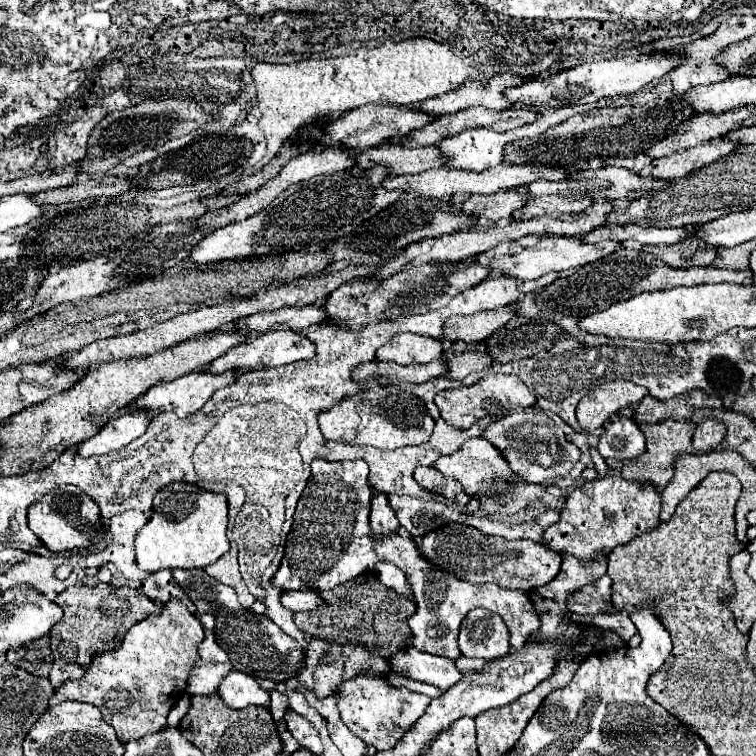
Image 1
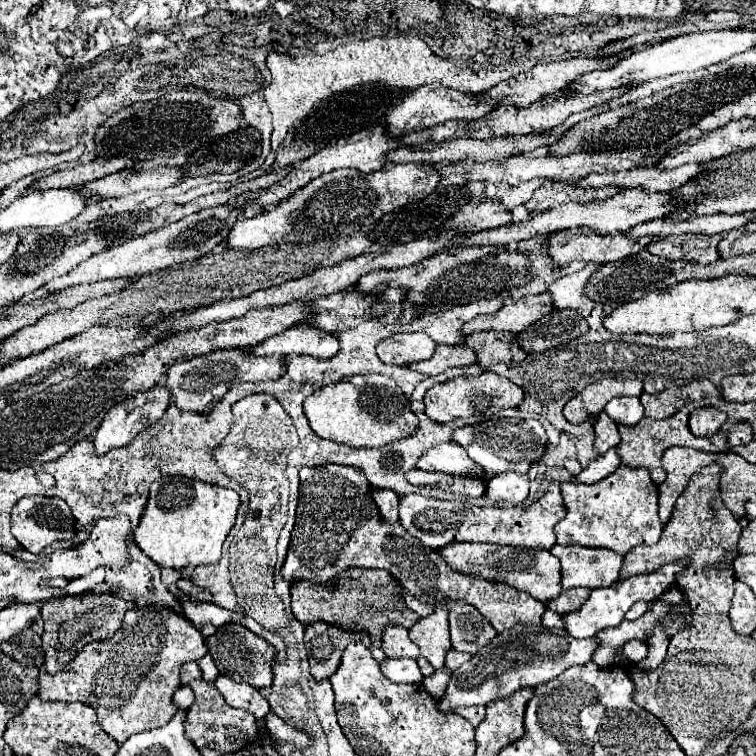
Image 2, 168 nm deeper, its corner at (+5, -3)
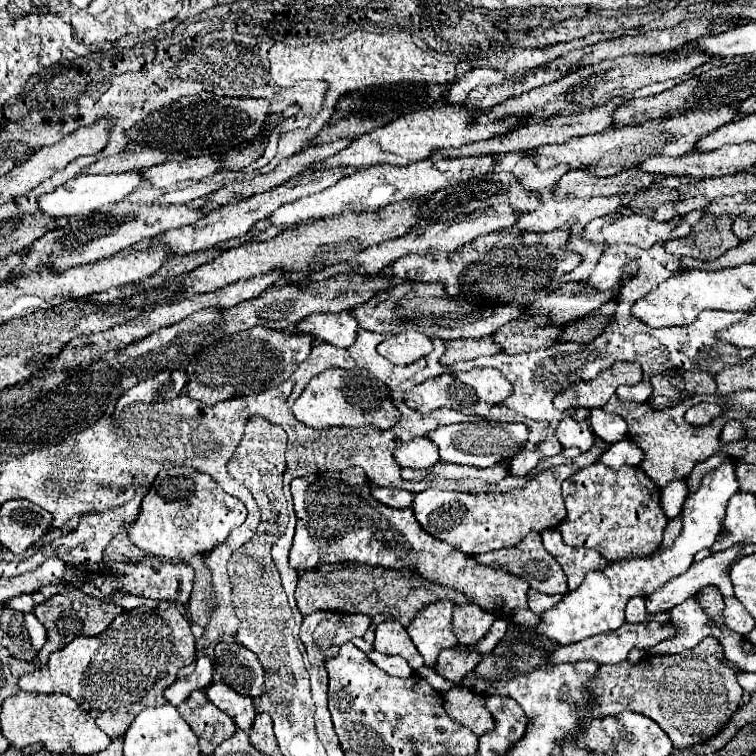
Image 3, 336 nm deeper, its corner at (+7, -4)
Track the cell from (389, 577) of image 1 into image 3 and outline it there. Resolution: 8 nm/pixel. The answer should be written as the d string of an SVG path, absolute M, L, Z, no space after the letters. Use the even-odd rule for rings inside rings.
M475 603L453 607L453 633L459 645L475 645L481 641L489 633L493 621L495 617L479 609Z

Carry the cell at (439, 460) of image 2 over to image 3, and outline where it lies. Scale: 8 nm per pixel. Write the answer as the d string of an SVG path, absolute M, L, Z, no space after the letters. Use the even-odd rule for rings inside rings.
M427 437L413 439L411 443L399 447L399 451L395 451L395 459L401 467L409 469L431 469L433 465L441 463L439 447L435 447L435 443Z

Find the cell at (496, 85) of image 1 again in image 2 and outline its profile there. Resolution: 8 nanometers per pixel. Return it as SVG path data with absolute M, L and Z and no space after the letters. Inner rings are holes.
M617 54L617 56L597 56L597 58L583 58L583 56L579 56L579 58L569 58L569 60L563 60L563 62L539 64L535 68L531 68L529 72L517 74L511 80L505 80L505 82L497 84L489 92L481 94L481 98L495 98L501 104L511 102L515 106L529 106L529 104L545 98L545 96L551 96L551 94L557 94L557 92L565 90L573 80L577 80L583 74L589 74L593 70L609 70L609 66L615 66L621 58L623 58L623 54Z

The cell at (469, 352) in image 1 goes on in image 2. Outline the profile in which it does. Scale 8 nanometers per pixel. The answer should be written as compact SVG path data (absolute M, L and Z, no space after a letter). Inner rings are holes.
M475 332L465 338L465 344L477 352L477 364L489 368L495 362L523 362L525 350L513 332Z

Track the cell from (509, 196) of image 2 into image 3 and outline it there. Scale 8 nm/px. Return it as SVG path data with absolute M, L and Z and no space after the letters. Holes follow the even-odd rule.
M521 159L513 167L513 175L521 183L521 187L525 191L529 191L529 193L541 193L541 195L549 195L553 191L553 185L567 171L569 169L565 165L555 165L555 167L547 169L547 171L541 171L529 159Z

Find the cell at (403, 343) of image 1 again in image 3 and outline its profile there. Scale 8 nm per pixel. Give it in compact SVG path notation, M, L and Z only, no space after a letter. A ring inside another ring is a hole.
M403 331L379 343L377 351L395 365L411 365L421 357L427 357L433 351L433 343L419 331Z

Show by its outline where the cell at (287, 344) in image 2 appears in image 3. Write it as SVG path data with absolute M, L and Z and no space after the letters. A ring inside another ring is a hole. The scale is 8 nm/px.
M341 311L341 313L313 313L307 319L299 321L293 331L297 335L301 333L311 335L317 341L329 343L333 347L343 347L355 341L359 327L349 311Z

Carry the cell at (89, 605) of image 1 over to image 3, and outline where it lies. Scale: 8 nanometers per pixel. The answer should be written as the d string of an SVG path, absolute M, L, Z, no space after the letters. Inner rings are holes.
M67 585L63 587L57 595L49 597L45 603L37 605L33 609L35 617L45 625L47 629L47 641L45 645L41 647L37 659L39 659L39 665L45 667L47 661L49 661L49 655L63 649L65 645L69 645L75 637L93 637L93 635L99 635L103 633L111 621L123 611L121 605L113 603L113 601L107 601L107 599L97 599L97 597L91 597L87 593L83 593L81 589L73 587L73 585Z

